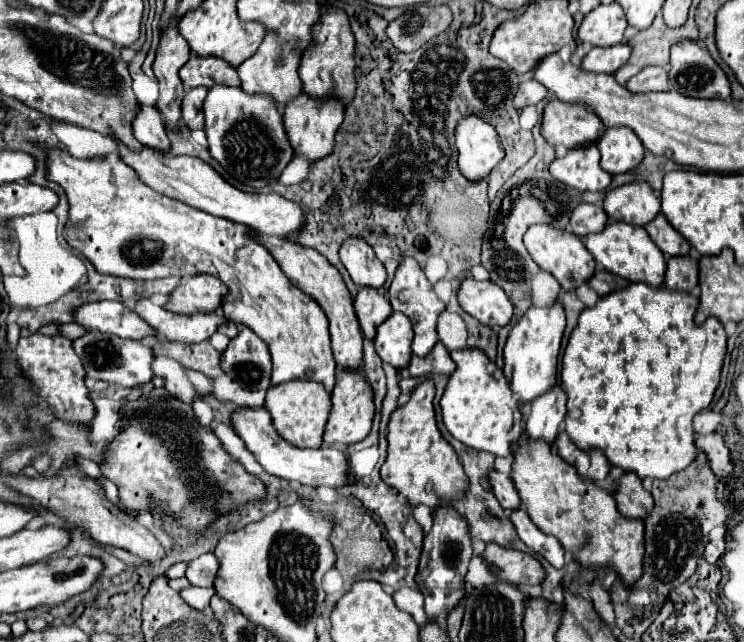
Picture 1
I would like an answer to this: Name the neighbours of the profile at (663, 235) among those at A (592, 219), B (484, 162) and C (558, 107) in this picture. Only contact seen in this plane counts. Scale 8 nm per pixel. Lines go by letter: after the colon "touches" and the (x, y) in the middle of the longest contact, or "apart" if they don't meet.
A: apart
B: apart
C: apart

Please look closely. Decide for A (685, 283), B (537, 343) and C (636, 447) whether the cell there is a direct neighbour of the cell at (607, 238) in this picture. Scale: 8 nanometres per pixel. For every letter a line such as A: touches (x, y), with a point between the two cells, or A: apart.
A: touches (665, 271)
B: apart
C: touches (647, 284)

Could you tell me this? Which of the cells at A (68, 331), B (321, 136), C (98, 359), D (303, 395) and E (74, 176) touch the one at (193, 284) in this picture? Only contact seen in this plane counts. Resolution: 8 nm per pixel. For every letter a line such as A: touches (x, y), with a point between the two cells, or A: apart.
A: apart
B: apart
C: apart
D: apart
E: touches (217, 278)

